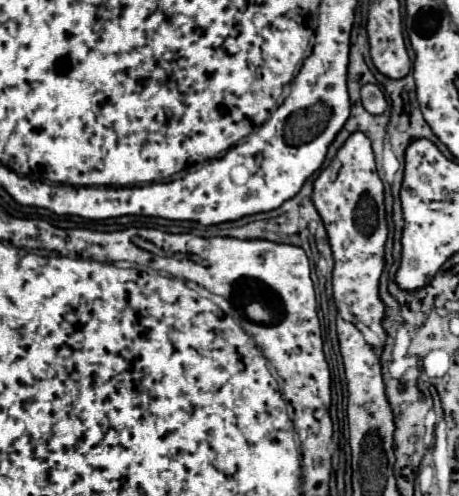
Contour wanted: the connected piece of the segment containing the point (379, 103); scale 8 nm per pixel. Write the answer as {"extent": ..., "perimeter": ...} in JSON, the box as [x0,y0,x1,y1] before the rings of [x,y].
{"extent":[362,84,388,114],"perimeter":[[[376,84],[362,86],[362,104],[370,114],[384,114],[388,108],[384,92]]]}

